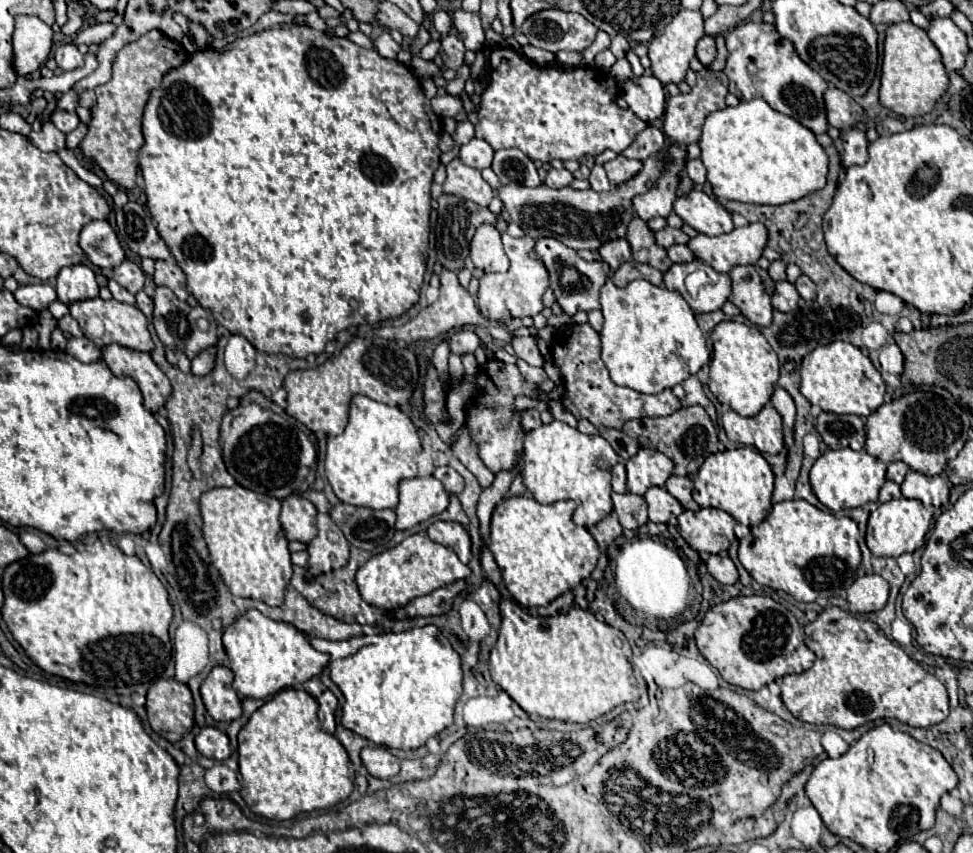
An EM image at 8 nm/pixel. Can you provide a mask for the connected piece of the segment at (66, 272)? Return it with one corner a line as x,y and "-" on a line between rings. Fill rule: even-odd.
85,264
67,266
57,274
55,280
55,292
57,300
63,304
71,304
77,300
95,298
99,294
99,286
95,280
95,274

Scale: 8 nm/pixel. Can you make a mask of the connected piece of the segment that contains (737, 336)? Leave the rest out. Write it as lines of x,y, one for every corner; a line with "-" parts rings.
723,320
711,332
713,358
709,368
709,390
717,400
741,416
755,416
771,398
779,378
779,360
775,350
757,328

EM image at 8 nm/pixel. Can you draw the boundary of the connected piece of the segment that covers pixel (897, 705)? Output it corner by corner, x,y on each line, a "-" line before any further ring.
831,606
825,608
815,622
805,626
805,644
815,652
813,666
801,674
787,674
781,684
781,700
797,720
815,726
853,730
879,718
897,718
915,728
927,728
947,718
949,696
945,686
933,674
925,672
915,660
911,660
899,644
891,642
875,622
855,618
853,614

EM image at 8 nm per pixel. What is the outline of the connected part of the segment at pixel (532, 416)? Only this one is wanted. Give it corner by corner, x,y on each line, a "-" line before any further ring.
529,408
529,410
523,412
523,432
529,432
529,430
533,430
533,428
537,428
537,426
541,425
542,421
539,410

